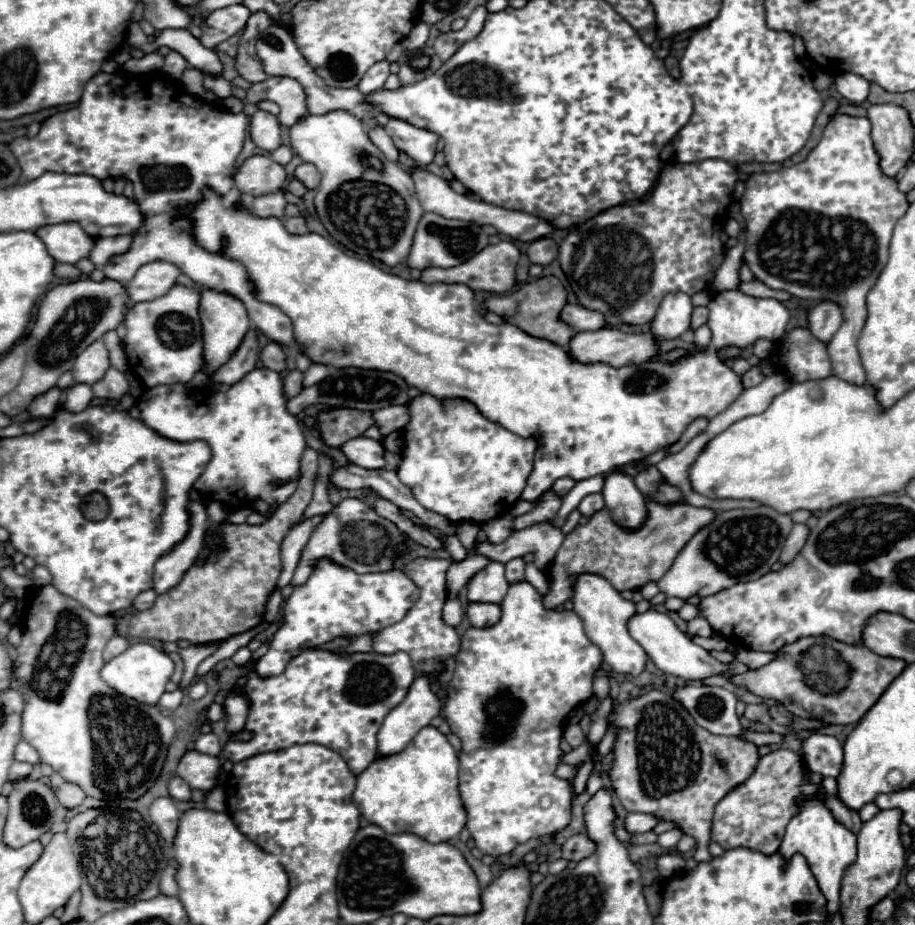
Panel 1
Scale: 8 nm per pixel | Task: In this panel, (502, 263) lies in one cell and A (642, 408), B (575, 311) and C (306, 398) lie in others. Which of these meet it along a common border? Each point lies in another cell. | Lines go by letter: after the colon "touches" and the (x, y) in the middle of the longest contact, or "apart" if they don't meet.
A: touches (448, 283)
B: apart
C: apart

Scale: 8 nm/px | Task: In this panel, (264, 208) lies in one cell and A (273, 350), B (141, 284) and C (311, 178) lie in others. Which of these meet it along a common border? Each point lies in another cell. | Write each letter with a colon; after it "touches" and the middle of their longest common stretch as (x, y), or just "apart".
A: apart
B: apart
C: apart

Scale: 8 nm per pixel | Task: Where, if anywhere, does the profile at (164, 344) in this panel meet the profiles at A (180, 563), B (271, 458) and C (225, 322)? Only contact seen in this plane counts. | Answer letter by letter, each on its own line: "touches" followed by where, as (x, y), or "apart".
A: apart
B: touches (164, 384)
C: touches (201, 328)

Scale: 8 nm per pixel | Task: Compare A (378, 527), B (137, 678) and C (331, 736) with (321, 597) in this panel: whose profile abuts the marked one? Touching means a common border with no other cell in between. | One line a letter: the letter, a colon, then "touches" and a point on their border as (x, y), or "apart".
A: touches (340, 565)
B: apart
C: touches (286, 664)

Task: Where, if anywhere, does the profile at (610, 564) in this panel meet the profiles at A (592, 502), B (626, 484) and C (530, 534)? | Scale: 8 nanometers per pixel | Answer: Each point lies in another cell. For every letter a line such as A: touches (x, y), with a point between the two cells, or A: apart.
A: touches (596, 511)
B: touches (627, 527)
C: touches (556, 553)

